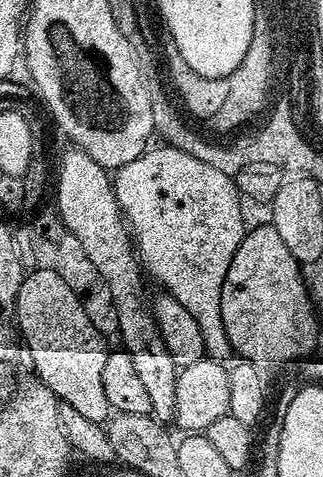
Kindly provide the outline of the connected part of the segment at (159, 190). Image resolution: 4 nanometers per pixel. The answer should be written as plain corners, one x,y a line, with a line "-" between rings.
168,146
158,147
148,147
141,158
133,158
133,162
117,169
113,176
115,201
123,209
126,223
133,233
142,267
167,287
164,288
166,295
177,298
177,302
193,314
201,330
204,353
210,359
223,362
227,355
232,355
233,349
229,336
225,334
225,322
221,322
221,286
229,262
233,262
233,254
245,235
243,204
239,201
241,192
229,177
192,155

